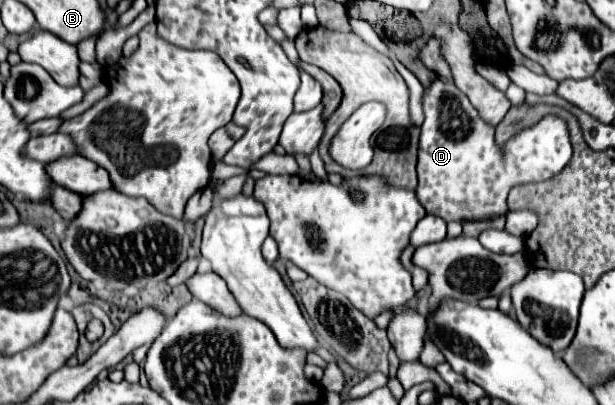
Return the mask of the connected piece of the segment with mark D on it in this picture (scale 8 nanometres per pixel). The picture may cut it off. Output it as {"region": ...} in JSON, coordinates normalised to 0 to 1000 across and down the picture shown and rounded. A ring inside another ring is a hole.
{"region":[[[706,198],[689,227],[689,306],[680,370],[680,459],[676,484],[696,528],[715,533],[725,548],[780,548],[826,523],[823,489],[833,459],[859,449],[888,449],[911,430],[930,390],[930,351],[920,296],[904,281],[881,286],[872,306],[849,316],[816,360],[803,351],[803,311],[777,286],[764,247],[732,198]]]}

